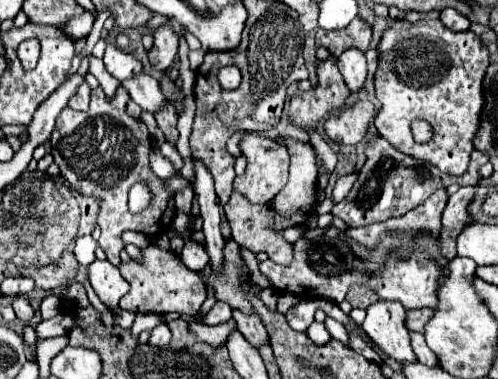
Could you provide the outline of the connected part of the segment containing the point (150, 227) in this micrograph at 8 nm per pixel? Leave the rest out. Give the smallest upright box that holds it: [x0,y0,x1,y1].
[50,86,176,266]

